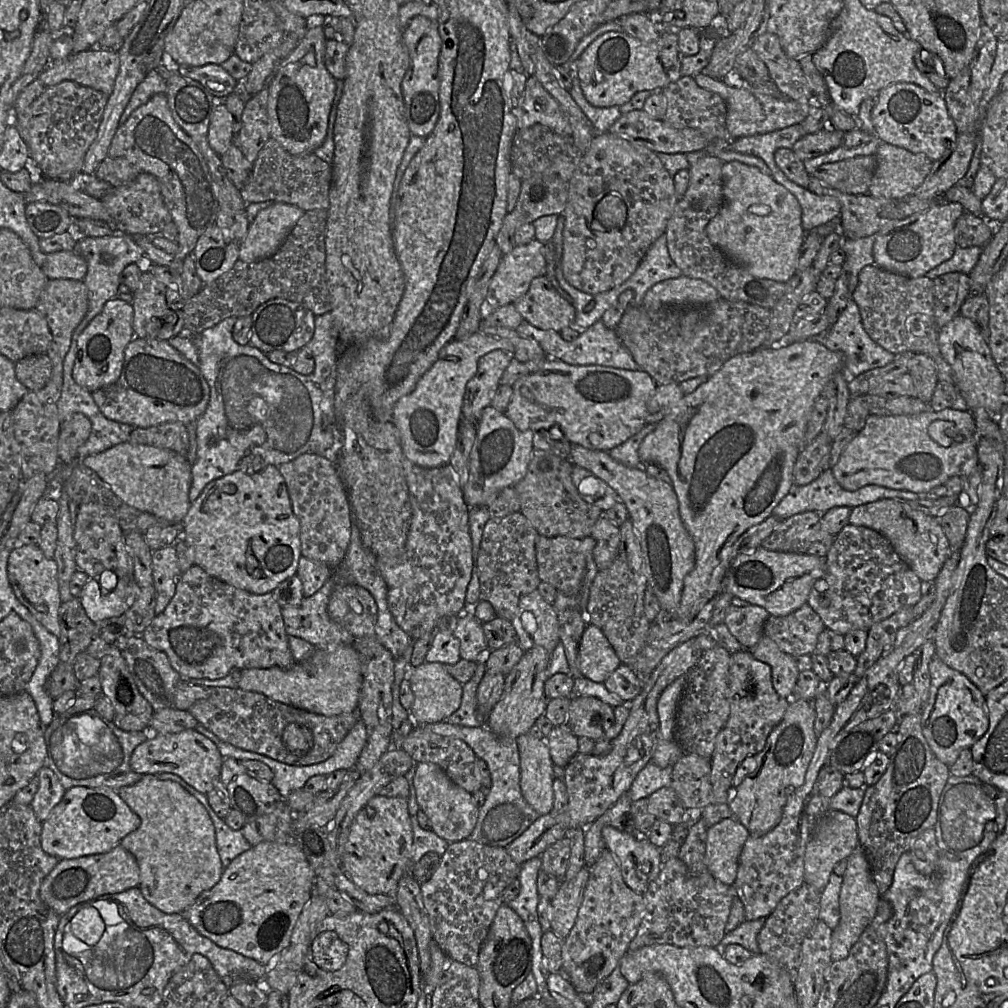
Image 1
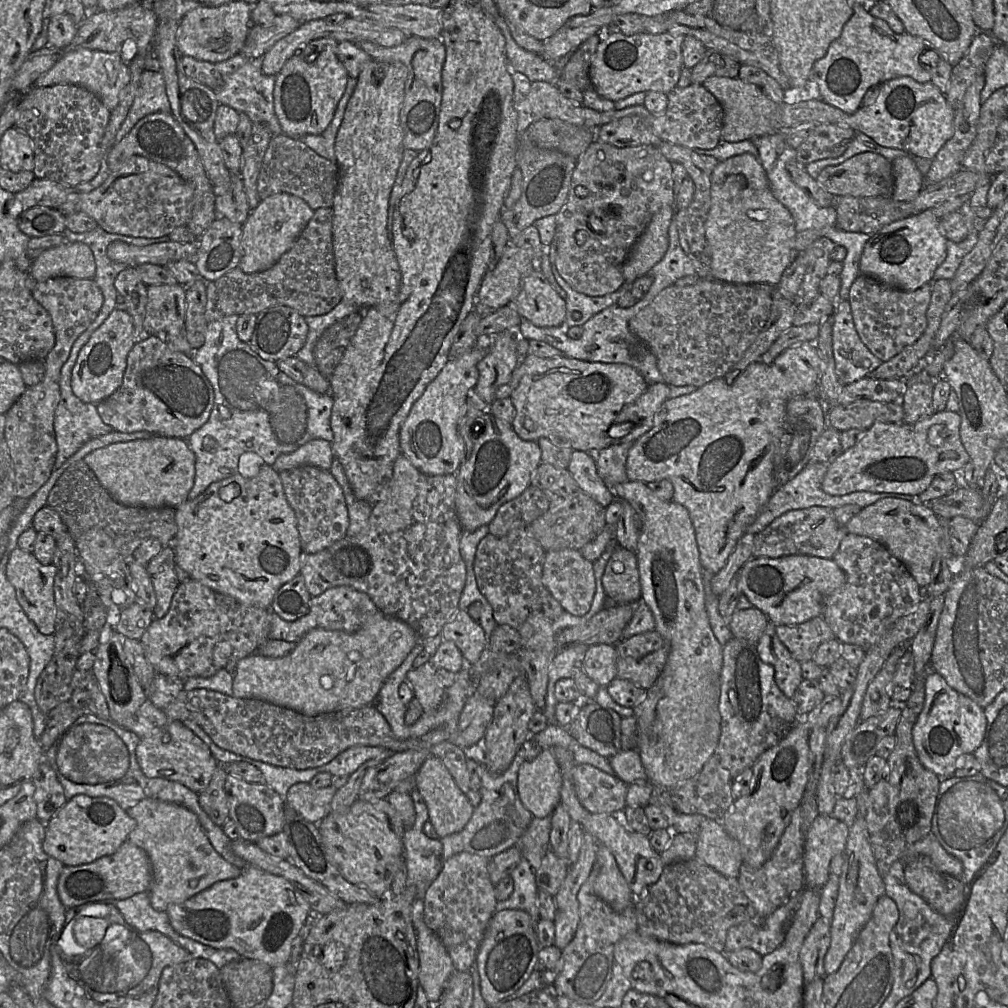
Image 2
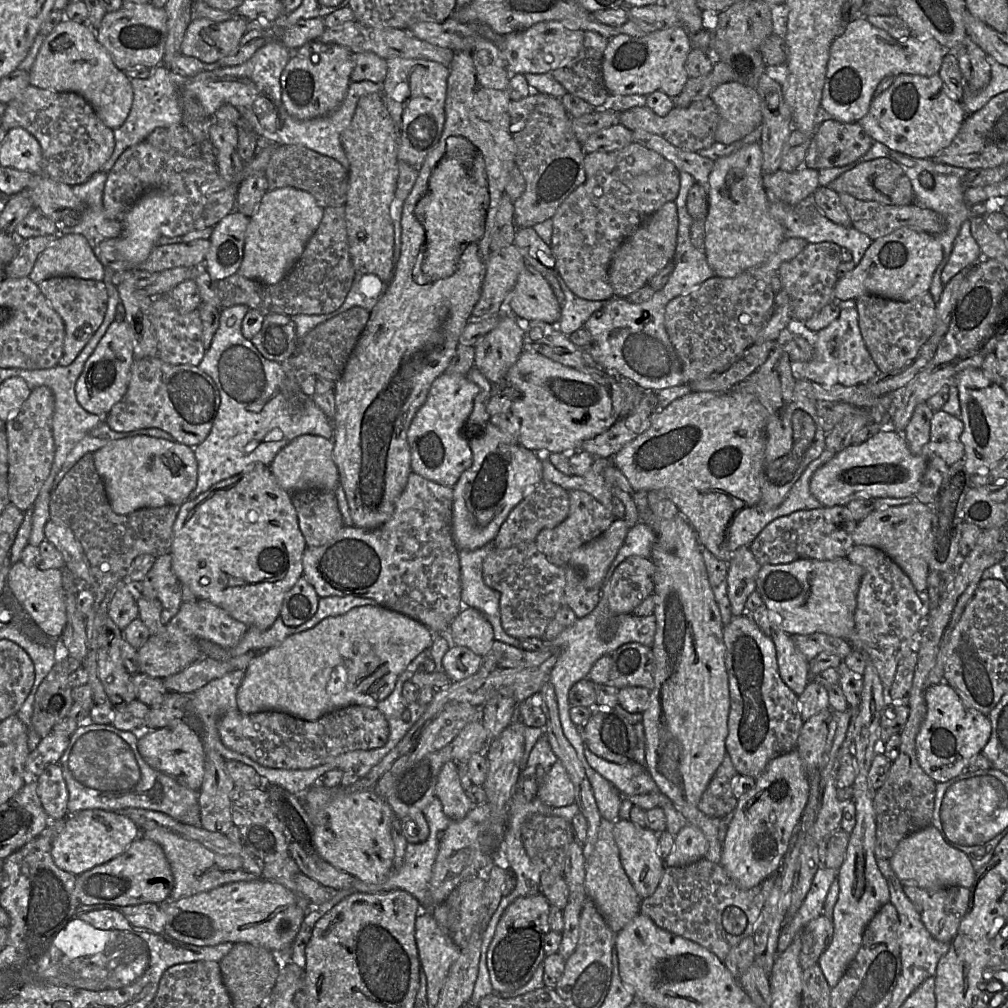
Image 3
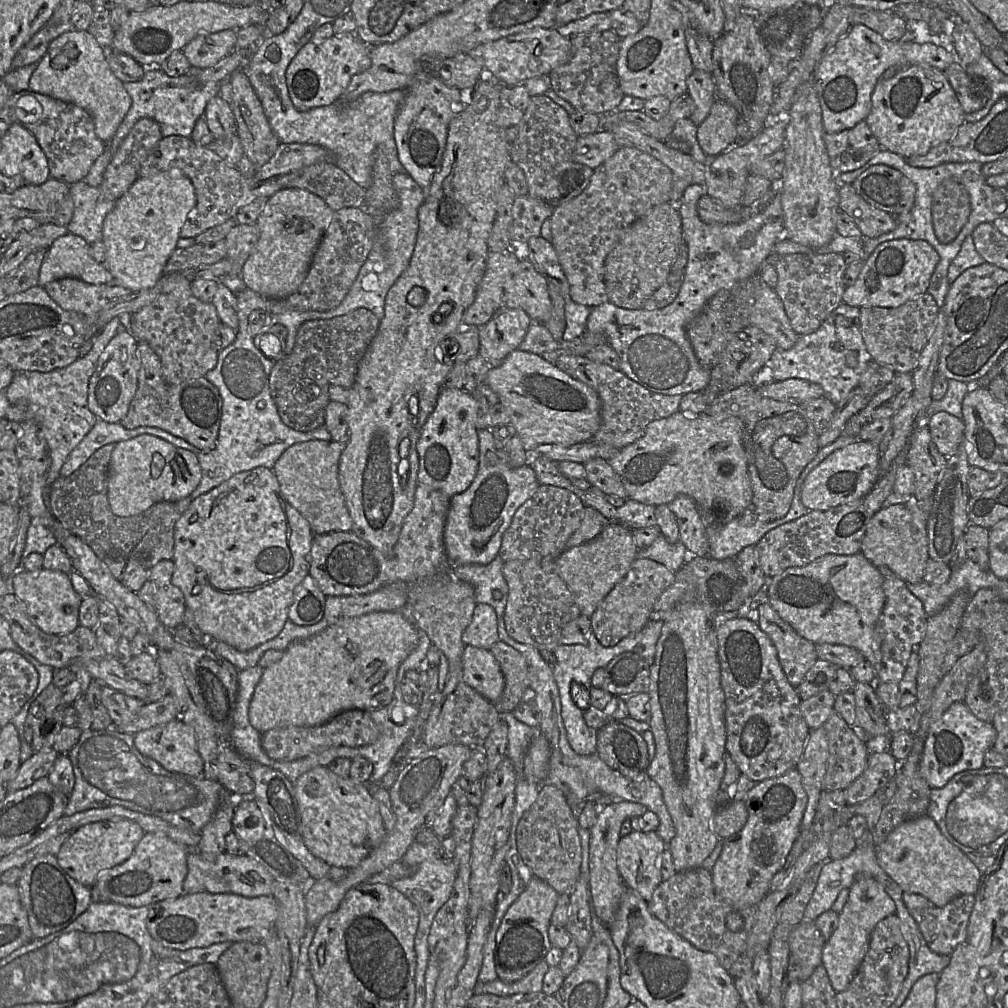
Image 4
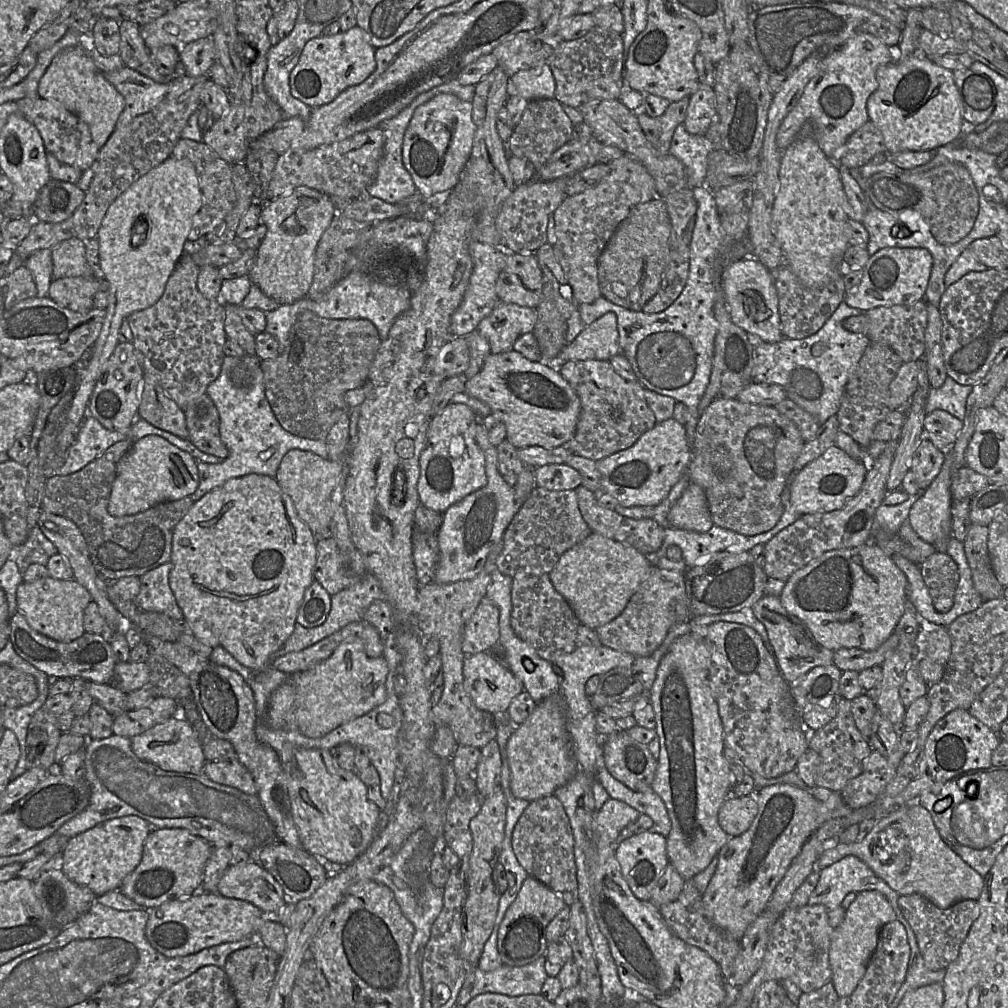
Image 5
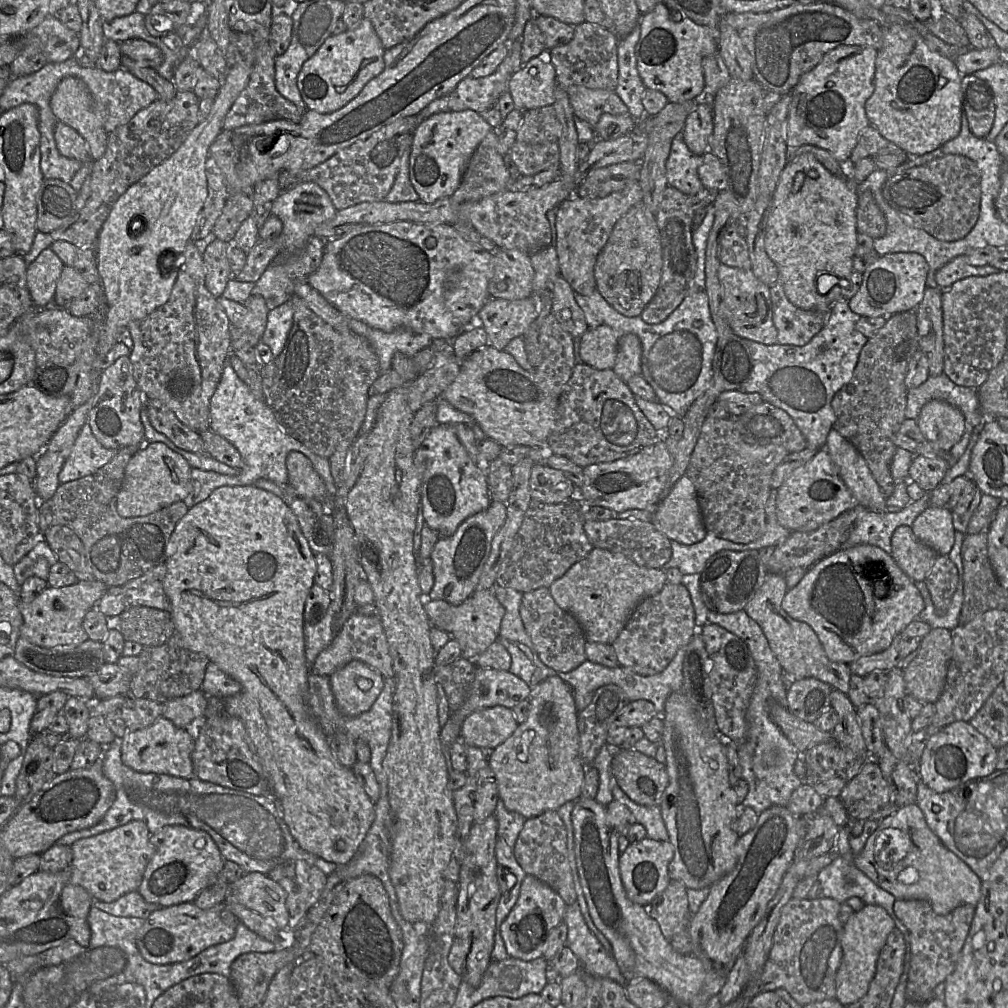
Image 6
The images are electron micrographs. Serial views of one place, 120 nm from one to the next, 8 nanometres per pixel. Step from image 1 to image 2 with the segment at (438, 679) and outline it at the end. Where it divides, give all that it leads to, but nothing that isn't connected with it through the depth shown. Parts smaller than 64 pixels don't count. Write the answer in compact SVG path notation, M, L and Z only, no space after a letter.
M430 662L411 668L405 682L412 687L414 698L419 701L423 713L433 712L441 706L445 688L436 679L436 668Z

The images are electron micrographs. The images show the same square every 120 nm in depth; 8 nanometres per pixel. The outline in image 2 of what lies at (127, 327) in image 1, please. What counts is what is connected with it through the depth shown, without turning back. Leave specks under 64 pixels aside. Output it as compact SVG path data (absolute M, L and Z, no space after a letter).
M115 308L79 352L72 371L74 394L83 402L95 405L112 395L123 382L127 357L134 345L134 326L131 316L127 311Z

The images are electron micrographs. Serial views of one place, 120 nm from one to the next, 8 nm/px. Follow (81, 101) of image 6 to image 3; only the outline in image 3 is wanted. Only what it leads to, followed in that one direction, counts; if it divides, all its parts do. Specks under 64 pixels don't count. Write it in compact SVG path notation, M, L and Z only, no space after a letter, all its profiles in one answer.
M64 18L45 38L30 71L30 86L54 92L74 92L81 95L93 107L103 124L112 130L126 120L133 101L131 79L119 70L108 51L98 42L95 31L87 24L79 24Z

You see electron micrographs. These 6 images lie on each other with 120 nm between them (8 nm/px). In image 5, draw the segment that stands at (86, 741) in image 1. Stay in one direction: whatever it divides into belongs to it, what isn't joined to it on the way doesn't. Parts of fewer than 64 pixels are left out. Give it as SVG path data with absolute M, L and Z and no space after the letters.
M112 734L103 739L87 739L84 746L84 779L91 789L87 807L65 822L54 834L74 837L99 823L128 815L146 820L152 829L182 828L209 841L212 846L237 845L250 852L252 849L277 840L275 827L257 795L246 794L236 788L216 783L205 775L165 771L140 760L132 751L131 738Z

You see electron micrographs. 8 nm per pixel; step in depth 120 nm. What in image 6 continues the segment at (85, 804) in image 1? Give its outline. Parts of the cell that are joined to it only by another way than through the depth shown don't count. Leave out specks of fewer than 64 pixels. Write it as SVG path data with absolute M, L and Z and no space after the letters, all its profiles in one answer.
M132 820L112 830L75 841L71 845L73 858L70 865L75 881L89 892L93 900L107 903L138 891L146 867L155 853L150 835L143 821Z

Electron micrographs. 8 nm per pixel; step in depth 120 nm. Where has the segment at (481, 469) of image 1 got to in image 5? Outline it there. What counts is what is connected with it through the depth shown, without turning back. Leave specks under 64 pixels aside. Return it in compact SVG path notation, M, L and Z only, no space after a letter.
M476 423L474 438L484 455L487 484L443 513L443 522L436 534L439 561L434 582L437 583L469 580L480 573L489 552L503 539L507 526L520 510L514 500L514 488L505 482L498 470L497 447L490 442L484 424Z

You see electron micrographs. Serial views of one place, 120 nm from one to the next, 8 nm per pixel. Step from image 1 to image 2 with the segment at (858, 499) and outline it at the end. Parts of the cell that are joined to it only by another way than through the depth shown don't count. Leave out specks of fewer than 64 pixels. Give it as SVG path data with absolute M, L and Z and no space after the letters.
M808 463L805 468L793 479L789 480L783 486L777 488L772 494L766 505L759 512L752 524L747 527L746 533L758 534L769 526L776 518L782 516L791 510L806 509L814 506L837 508L847 504L856 504L861 508L872 505L883 498L898 498L910 501L914 504L922 504L918 496L898 493L873 493L867 491L853 492L842 496L833 496L822 490L822 481L830 464L826 463Z

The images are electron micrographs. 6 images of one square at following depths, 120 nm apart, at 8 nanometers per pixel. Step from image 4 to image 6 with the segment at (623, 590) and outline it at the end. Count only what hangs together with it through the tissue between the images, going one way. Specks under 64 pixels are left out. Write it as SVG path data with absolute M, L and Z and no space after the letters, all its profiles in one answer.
M667 582L659 593L637 605L612 646L620 665L642 676L651 676L662 672L695 633L695 612L689 591L683 583Z

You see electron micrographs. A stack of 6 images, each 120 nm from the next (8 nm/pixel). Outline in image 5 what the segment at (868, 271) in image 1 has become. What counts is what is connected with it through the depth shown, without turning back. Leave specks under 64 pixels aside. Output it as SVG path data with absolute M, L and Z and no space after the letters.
M919 300L912 305L877 307L863 314L869 321L867 337L870 341L888 345L904 363L921 359L925 352L925 330L928 323L927 302Z

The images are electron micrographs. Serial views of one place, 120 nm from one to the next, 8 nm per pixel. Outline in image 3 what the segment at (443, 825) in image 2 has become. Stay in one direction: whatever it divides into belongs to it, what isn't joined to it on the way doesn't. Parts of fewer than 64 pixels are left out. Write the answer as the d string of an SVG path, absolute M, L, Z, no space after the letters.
M446 762L437 778L435 797L442 804L444 814L452 821L463 819L474 807L463 789L455 762Z

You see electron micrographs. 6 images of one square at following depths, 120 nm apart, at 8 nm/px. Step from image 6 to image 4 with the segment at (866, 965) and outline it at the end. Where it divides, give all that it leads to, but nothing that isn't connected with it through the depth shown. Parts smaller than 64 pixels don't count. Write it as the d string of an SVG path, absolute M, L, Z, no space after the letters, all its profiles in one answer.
M860 877L850 887L848 900L839 914L837 928L825 943L822 951L822 965L836 993L845 991L853 980L867 953L875 926L895 913L894 901L884 887L872 877Z

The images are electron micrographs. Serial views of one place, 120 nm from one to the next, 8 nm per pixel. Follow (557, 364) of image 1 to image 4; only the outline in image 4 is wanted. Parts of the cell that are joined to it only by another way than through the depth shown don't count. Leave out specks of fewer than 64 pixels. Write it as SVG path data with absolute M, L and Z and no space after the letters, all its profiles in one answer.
M517 348L499 366L489 370L485 383L498 395L526 451L534 451L541 444L572 445L587 441L600 427L598 394L541 355Z

